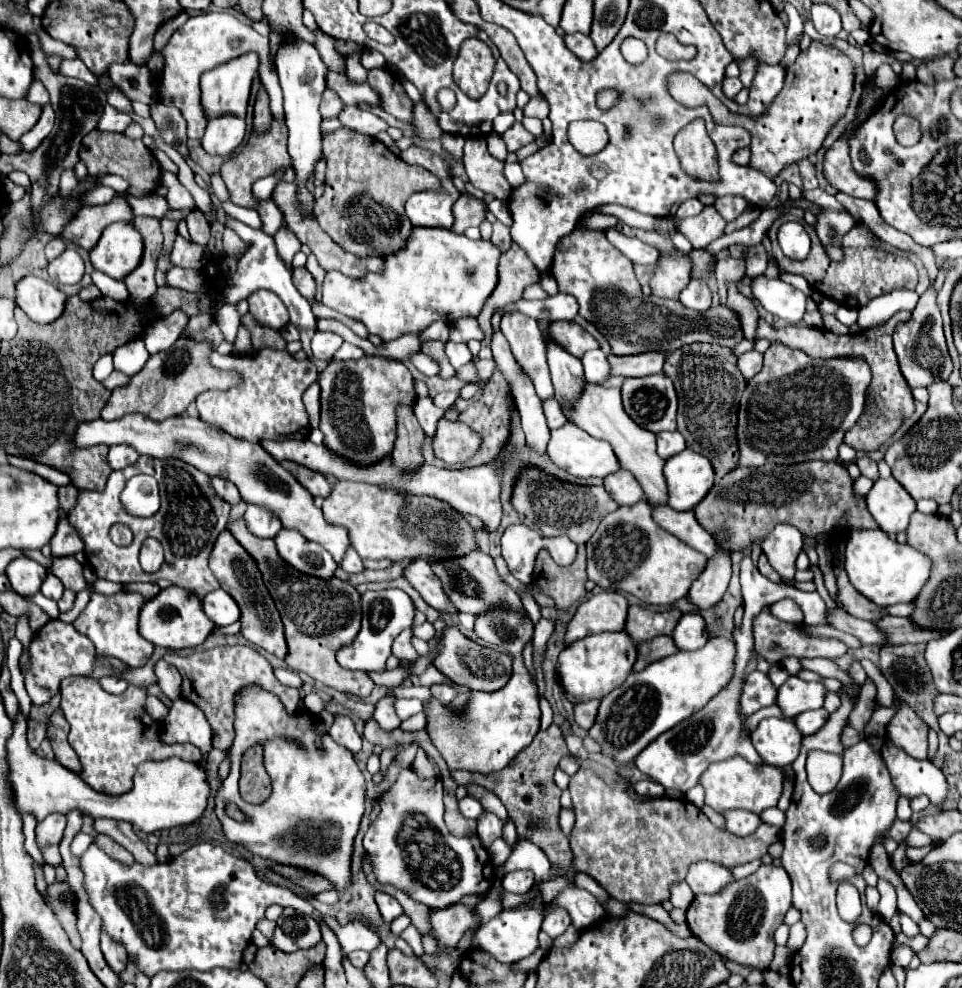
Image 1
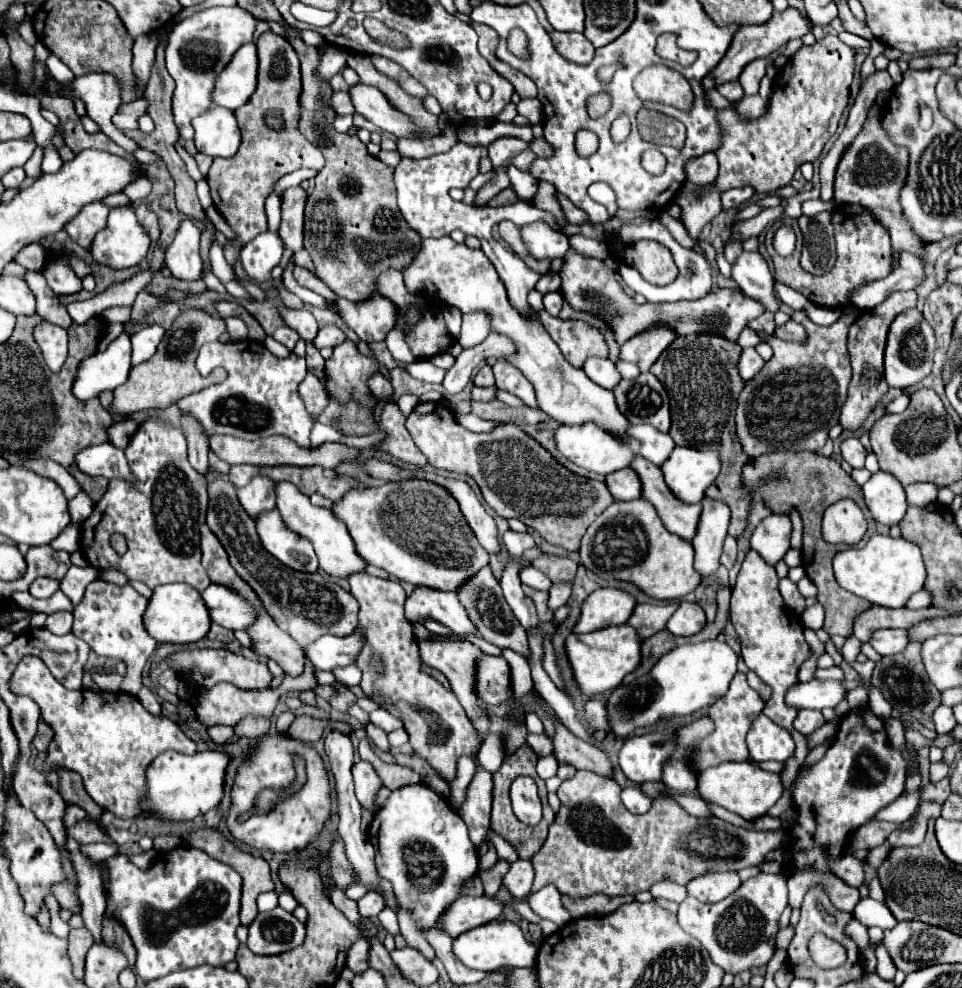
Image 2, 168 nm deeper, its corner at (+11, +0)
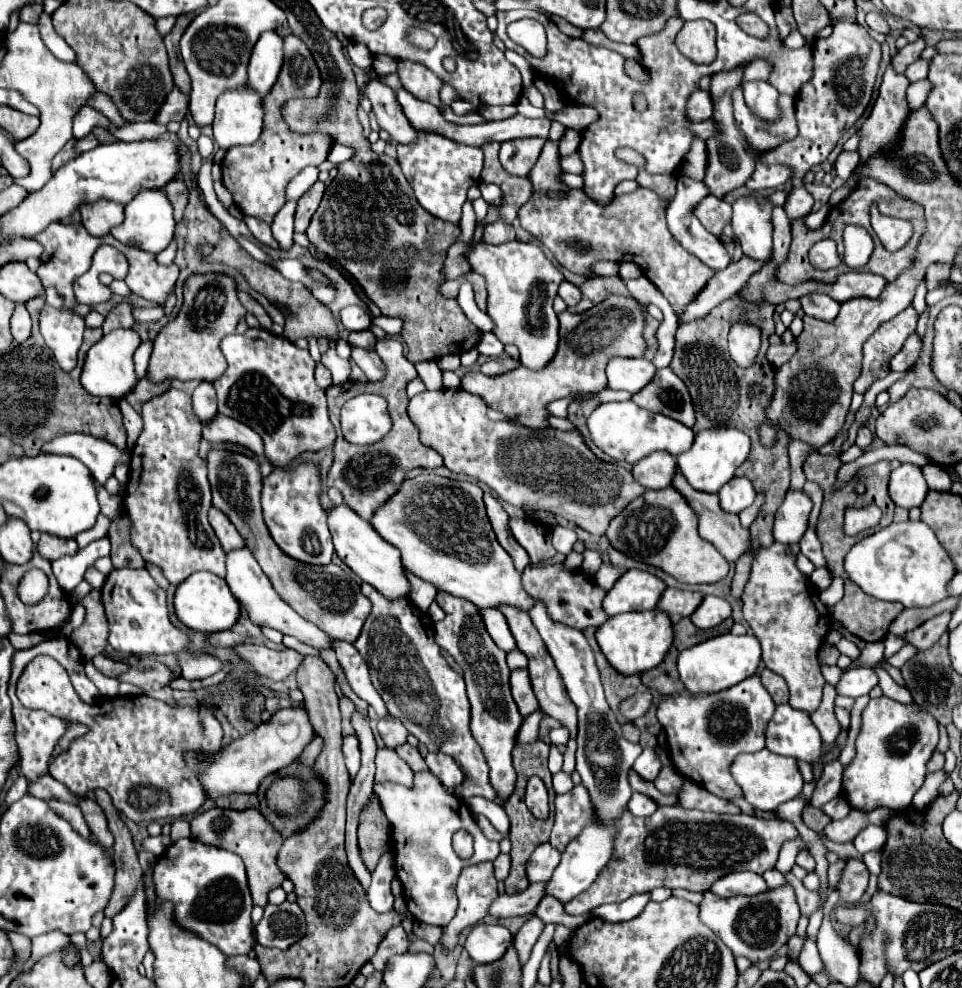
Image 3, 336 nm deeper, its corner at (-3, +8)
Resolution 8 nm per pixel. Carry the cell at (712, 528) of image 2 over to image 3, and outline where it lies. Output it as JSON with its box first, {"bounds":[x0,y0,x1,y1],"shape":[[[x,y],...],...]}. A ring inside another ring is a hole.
{"bounds":[720,477,756,513],"shape":[[[734,477],[720,489],[720,507],[726,513],[740,513],[744,507],[752,505],[756,491],[748,477]]]}

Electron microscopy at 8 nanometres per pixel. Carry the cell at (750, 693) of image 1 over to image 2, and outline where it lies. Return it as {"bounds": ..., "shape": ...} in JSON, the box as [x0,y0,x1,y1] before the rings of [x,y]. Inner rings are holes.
{"bounds":[694,673,764,773],"shape":[[[736,673],[734,681],[730,683],[730,689],[726,691],[724,697],[720,697],[710,709],[708,715],[714,719],[716,723],[716,731],[702,739],[698,743],[698,753],[696,753],[696,761],[694,761],[694,771],[702,773],[708,767],[720,765],[724,761],[746,761],[748,759],[748,749],[746,749],[746,733],[752,725],[752,721],[762,713],[764,709],[764,701],[760,699],[758,693],[754,693],[754,689],[748,685],[746,675],[744,673]]]}

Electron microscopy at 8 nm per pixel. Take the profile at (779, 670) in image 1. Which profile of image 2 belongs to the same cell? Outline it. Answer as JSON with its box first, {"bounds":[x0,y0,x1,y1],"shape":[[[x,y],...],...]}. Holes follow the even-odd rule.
{"bounds":[748,671,772,701],"shape":[[[748,671],[748,683],[754,687],[754,691],[764,699],[764,701],[768,701],[770,699],[770,695],[772,695],[772,689],[754,673],[754,671]]]}

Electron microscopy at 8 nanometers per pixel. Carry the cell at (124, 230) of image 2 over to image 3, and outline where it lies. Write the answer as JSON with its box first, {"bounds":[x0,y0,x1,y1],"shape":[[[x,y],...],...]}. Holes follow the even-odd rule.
{"bounds":[110,189,176,253],"shape":[[[152,189],[152,191],[140,193],[140,197],[136,197],[124,207],[124,221],[118,227],[114,227],[110,233],[124,245],[136,245],[138,249],[160,253],[170,245],[174,237],[174,225],[176,221],[172,217],[172,205],[166,193],[162,189]]]}

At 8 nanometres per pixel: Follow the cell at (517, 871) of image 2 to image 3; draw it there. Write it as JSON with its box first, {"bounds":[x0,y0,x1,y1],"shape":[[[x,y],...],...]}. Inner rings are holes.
{"bounds":[526,843,560,883],"shape":[[[550,843],[538,845],[536,851],[532,853],[528,865],[526,865],[530,883],[548,881],[552,877],[552,871],[556,869],[558,863],[560,863],[560,851],[558,849],[554,849]]]}

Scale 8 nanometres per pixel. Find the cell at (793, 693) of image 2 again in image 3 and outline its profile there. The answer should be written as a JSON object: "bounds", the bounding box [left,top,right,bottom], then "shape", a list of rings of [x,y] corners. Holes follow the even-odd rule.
{"bounds":[836,667,878,697],"shape":[[[858,667],[852,671],[844,671],[840,683],[836,685],[836,691],[846,697],[860,697],[868,695],[878,685],[878,675],[874,667]]]}

